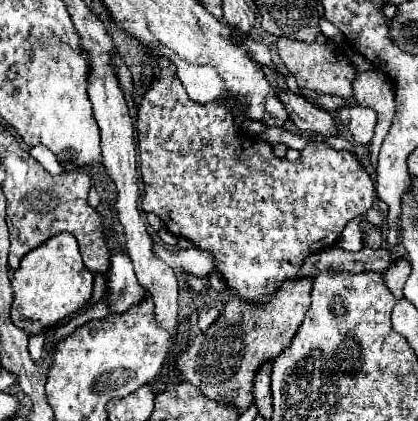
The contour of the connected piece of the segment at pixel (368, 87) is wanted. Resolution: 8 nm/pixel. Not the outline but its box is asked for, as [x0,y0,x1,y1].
[355,70,395,170]

